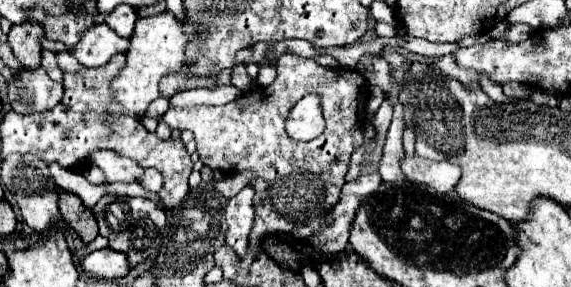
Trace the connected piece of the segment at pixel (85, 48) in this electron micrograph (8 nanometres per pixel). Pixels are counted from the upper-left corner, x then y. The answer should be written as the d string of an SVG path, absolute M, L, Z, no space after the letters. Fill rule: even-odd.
M94 24L80 34L80 42L68 52L84 66L104 66L114 54L126 52L130 40L120 38L108 24Z

